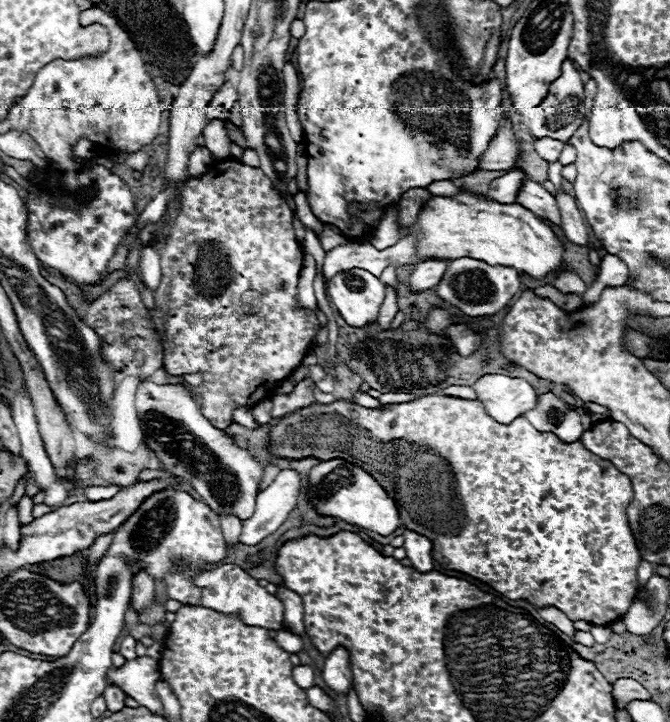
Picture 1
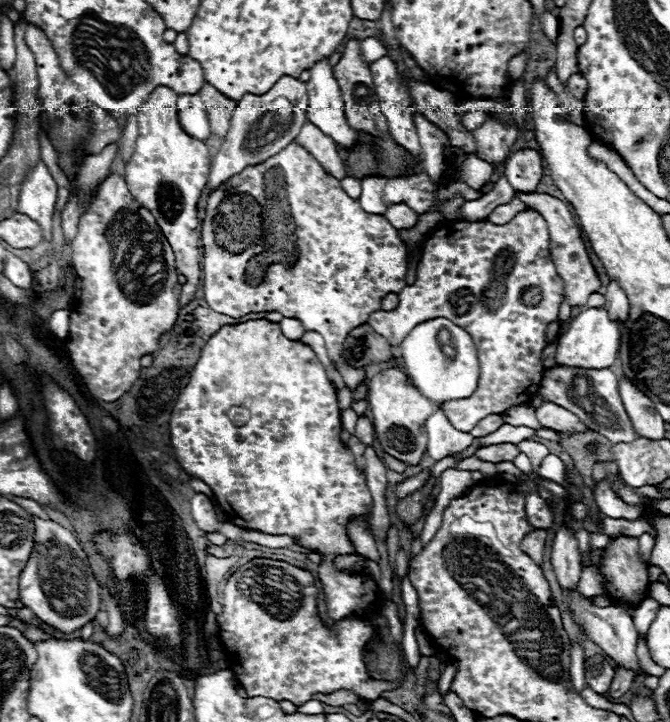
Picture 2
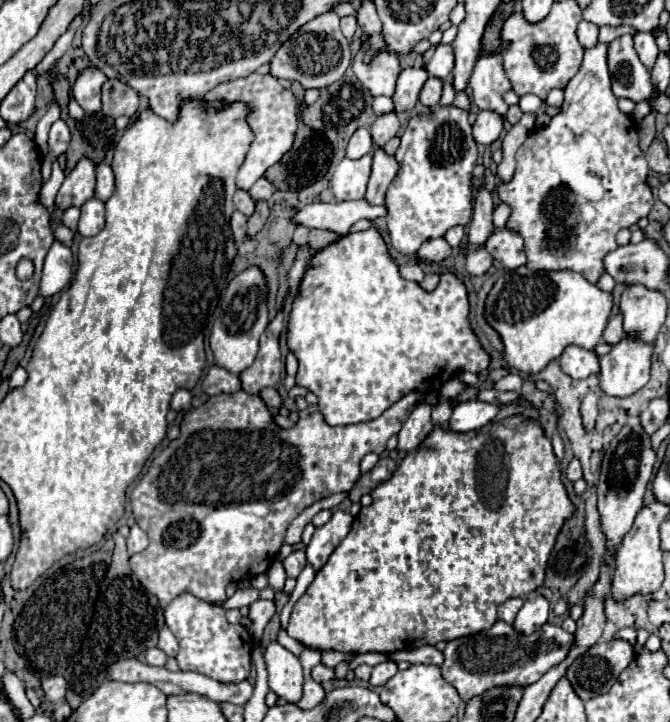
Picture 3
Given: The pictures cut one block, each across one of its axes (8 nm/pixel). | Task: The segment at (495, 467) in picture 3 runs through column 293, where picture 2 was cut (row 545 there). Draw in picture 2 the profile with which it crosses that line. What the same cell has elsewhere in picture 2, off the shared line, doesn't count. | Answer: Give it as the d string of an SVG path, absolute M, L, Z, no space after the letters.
M620 536L604 548L600 572L606 578L610 598L638 606L648 590L646 564L638 560L638 538Z

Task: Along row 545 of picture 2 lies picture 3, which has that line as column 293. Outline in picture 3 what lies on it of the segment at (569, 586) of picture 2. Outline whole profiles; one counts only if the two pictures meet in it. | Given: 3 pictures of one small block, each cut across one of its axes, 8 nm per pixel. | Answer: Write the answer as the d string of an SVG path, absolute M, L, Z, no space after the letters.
M296 550L296 552L292 552L282 564L284 564L286 574L288 574L290 578L298 578L298 574L302 572L302 568L306 566L306 552L304 552L304 550Z

